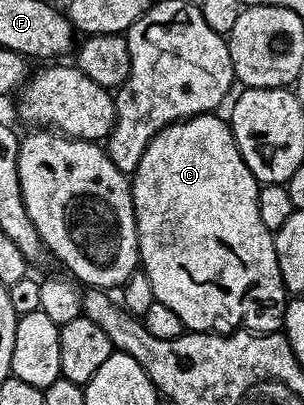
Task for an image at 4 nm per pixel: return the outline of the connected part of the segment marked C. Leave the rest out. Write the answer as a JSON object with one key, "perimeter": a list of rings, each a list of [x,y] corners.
{"perimeter":[[[220,113],[200,114],[194,118],[184,118],[182,122],[172,122],[167,128],[163,128],[151,140],[151,144],[147,144],[147,152],[143,152],[143,160],[139,160],[139,168],[135,168],[135,172],[131,176],[131,189],[133,192],[133,215],[137,221],[137,252],[139,255],[139,266],[143,273],[147,276],[147,280],[151,280],[151,292],[154,299],[163,304],[167,304],[167,308],[171,308],[171,312],[175,312],[175,316],[179,316],[179,320],[185,325],[186,331],[189,332],[212,332],[215,334],[228,334],[230,332],[256,332],[259,334],[271,334],[282,329],[285,321],[285,307],[287,305],[287,291],[281,273],[279,272],[279,260],[275,260],[275,244],[273,243],[274,231],[267,228],[267,224],[263,224],[262,218],[259,217],[259,183],[257,177],[251,172],[251,168],[247,168],[247,164],[243,160],[243,156],[239,152],[239,148],[235,144],[235,136],[233,135],[232,125],[228,121],[225,122],[220,118]]]}

